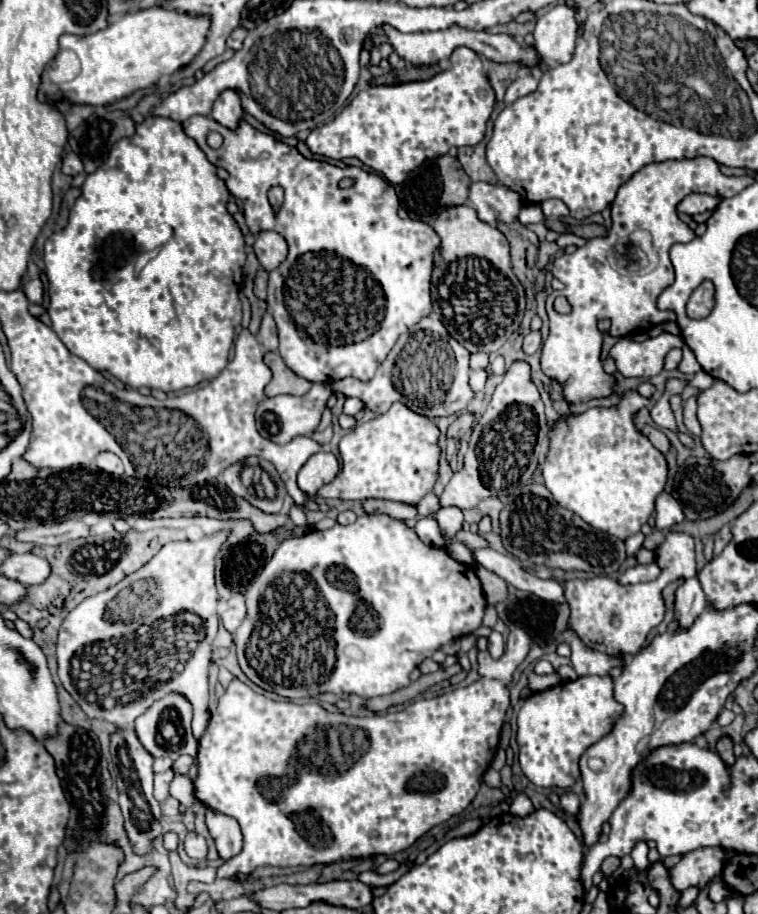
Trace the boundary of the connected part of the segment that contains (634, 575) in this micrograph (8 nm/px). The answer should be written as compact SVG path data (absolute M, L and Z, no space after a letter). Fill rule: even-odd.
M656 563L650 565L636 565L632 569L626 569L616 581L620 585L634 585L634 583L642 583L642 581L652 581L660 575L660 567Z

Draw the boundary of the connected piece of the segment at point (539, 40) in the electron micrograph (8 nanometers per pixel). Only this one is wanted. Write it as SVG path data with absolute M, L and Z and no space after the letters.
M558 3L548 13L538 17L534 27L534 47L542 59L566 63L572 59L578 25L574 9L566 3Z

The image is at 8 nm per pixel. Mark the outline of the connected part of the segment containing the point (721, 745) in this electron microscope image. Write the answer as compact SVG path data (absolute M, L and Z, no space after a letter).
M720 737L718 739L718 743L716 743L716 753L728 763L728 765L732 765L732 761L736 759L734 757L734 751L732 751L732 739L730 737Z

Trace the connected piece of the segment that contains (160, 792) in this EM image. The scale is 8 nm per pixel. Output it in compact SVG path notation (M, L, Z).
M172 769L154 775L154 797L156 797L160 803L168 799L168 785L170 785L172 779L174 779L174 771L172 771Z

